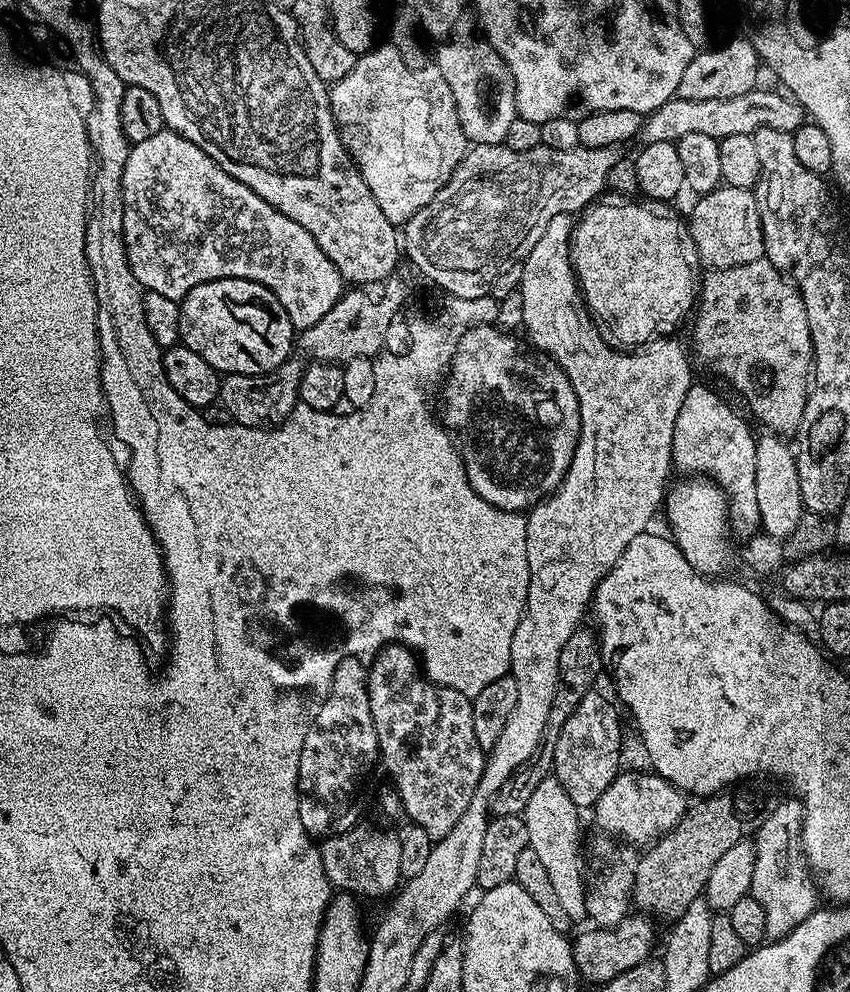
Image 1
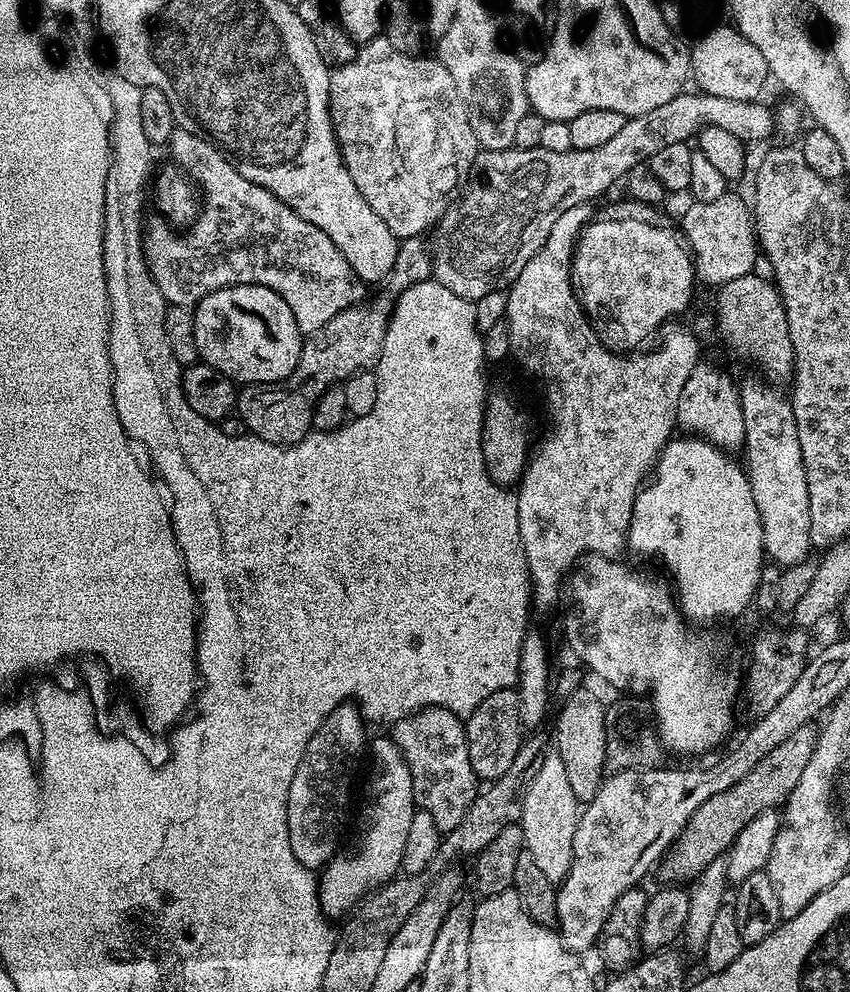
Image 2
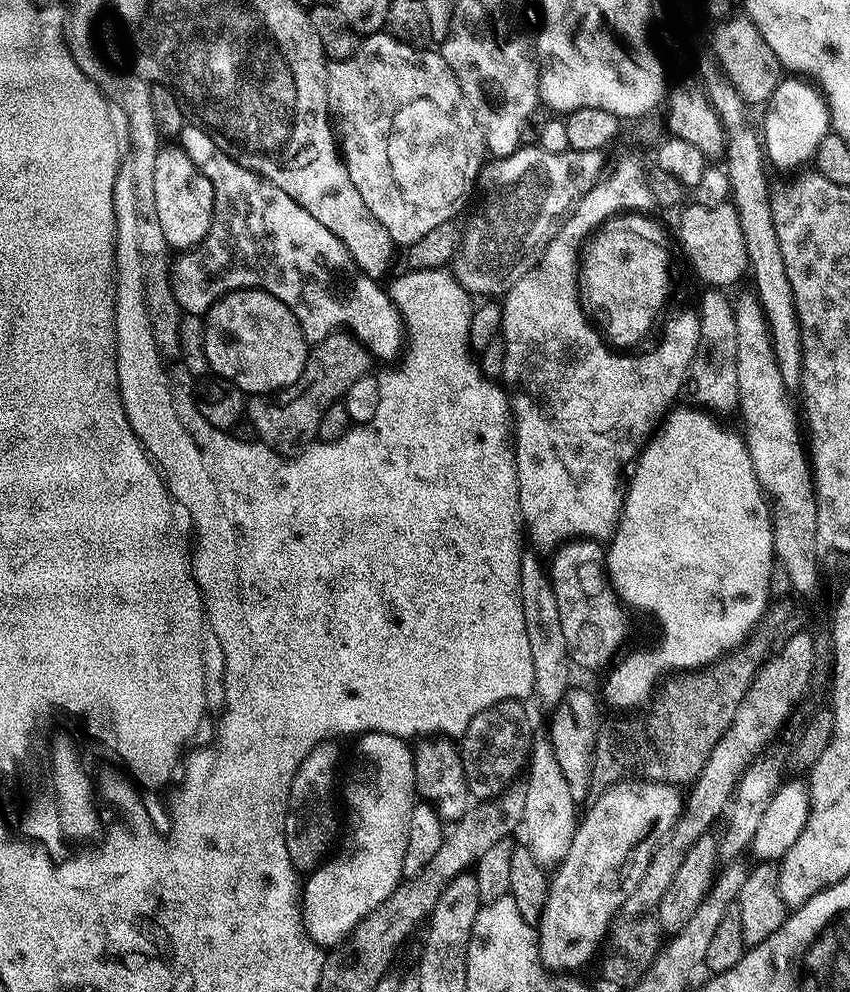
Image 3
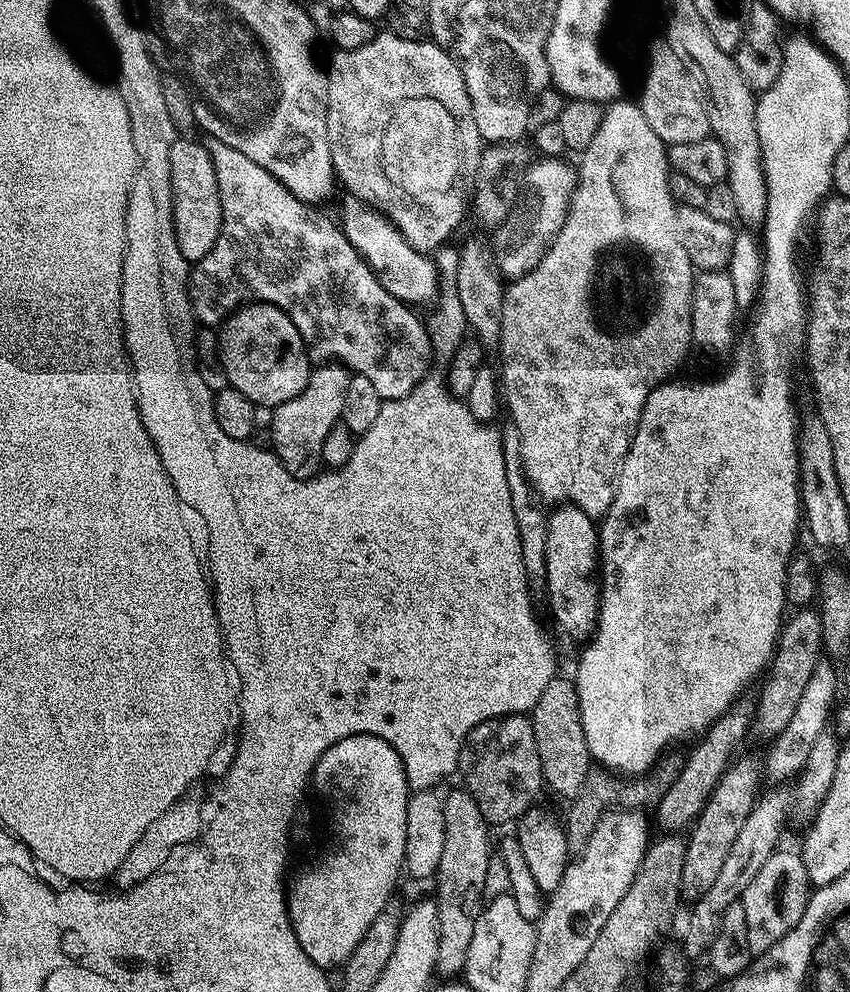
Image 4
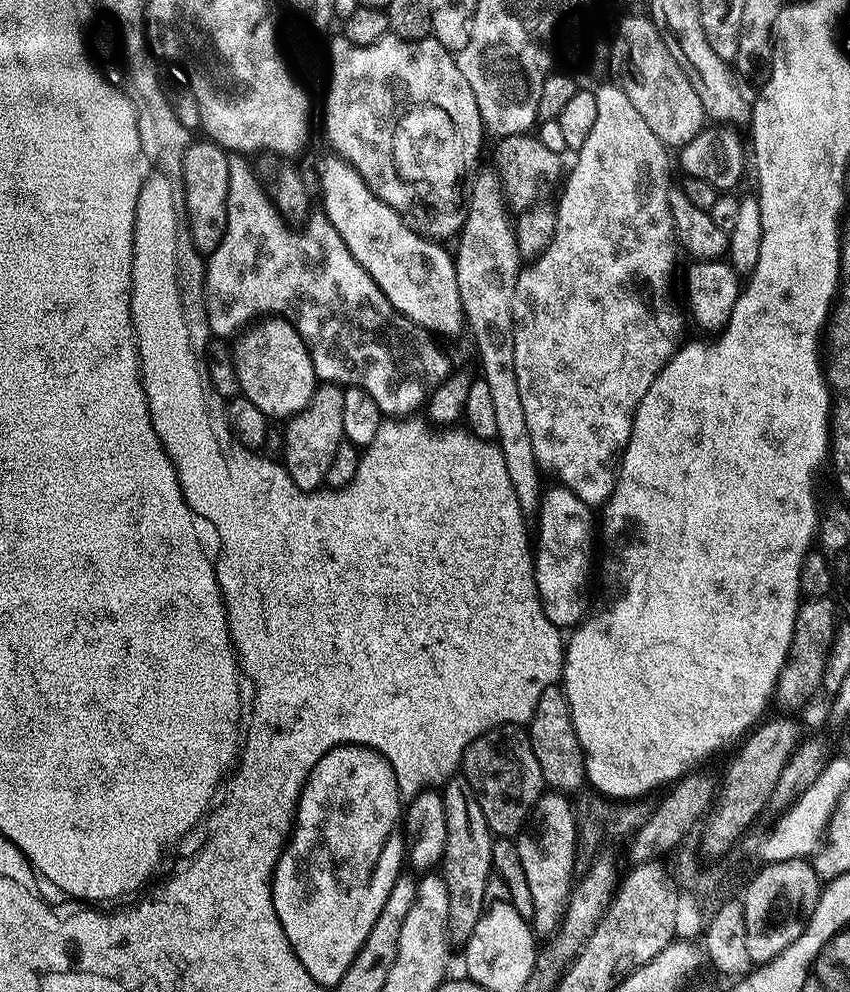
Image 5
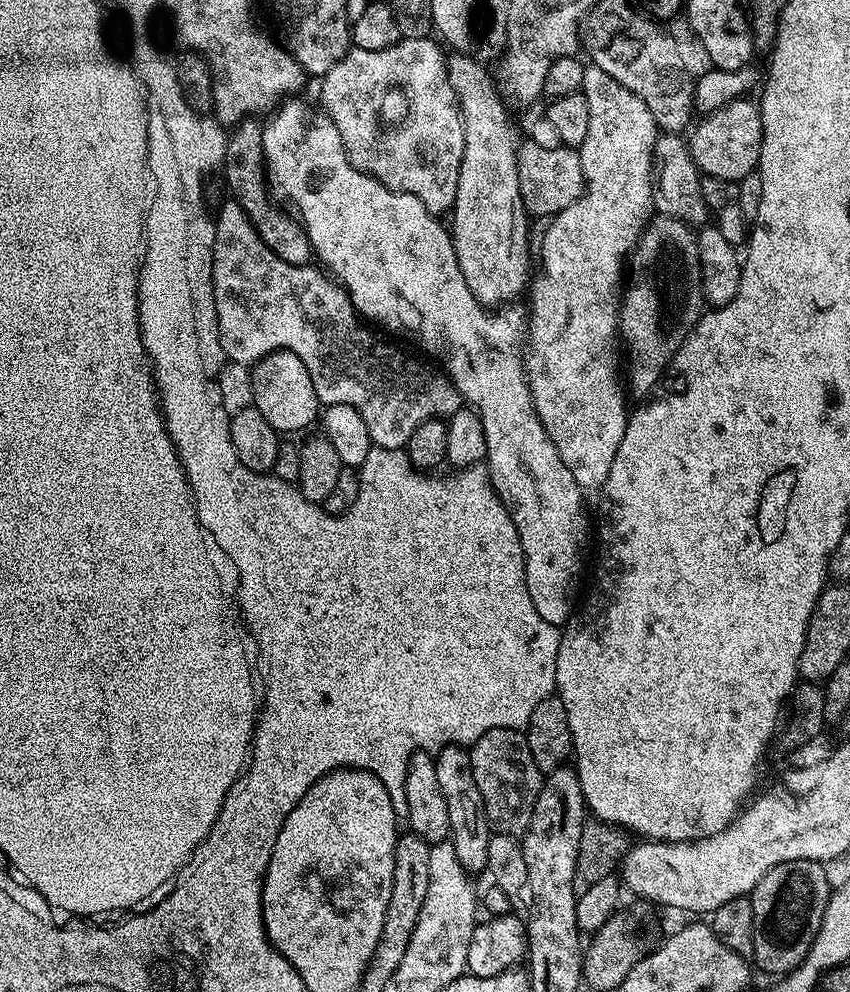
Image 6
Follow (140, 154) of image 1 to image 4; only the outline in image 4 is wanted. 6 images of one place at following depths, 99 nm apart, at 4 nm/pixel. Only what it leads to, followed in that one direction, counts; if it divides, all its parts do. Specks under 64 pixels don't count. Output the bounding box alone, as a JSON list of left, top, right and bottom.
[188,135,434,401]

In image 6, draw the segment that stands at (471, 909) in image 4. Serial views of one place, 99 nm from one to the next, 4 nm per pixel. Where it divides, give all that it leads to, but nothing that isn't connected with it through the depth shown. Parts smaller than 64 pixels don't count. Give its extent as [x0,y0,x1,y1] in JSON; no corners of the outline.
[435,744,494,874]

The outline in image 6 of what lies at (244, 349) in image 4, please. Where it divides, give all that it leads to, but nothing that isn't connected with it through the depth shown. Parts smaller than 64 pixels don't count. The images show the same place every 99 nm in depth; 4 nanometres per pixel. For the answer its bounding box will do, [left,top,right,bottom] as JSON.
[252,350,322,434]

